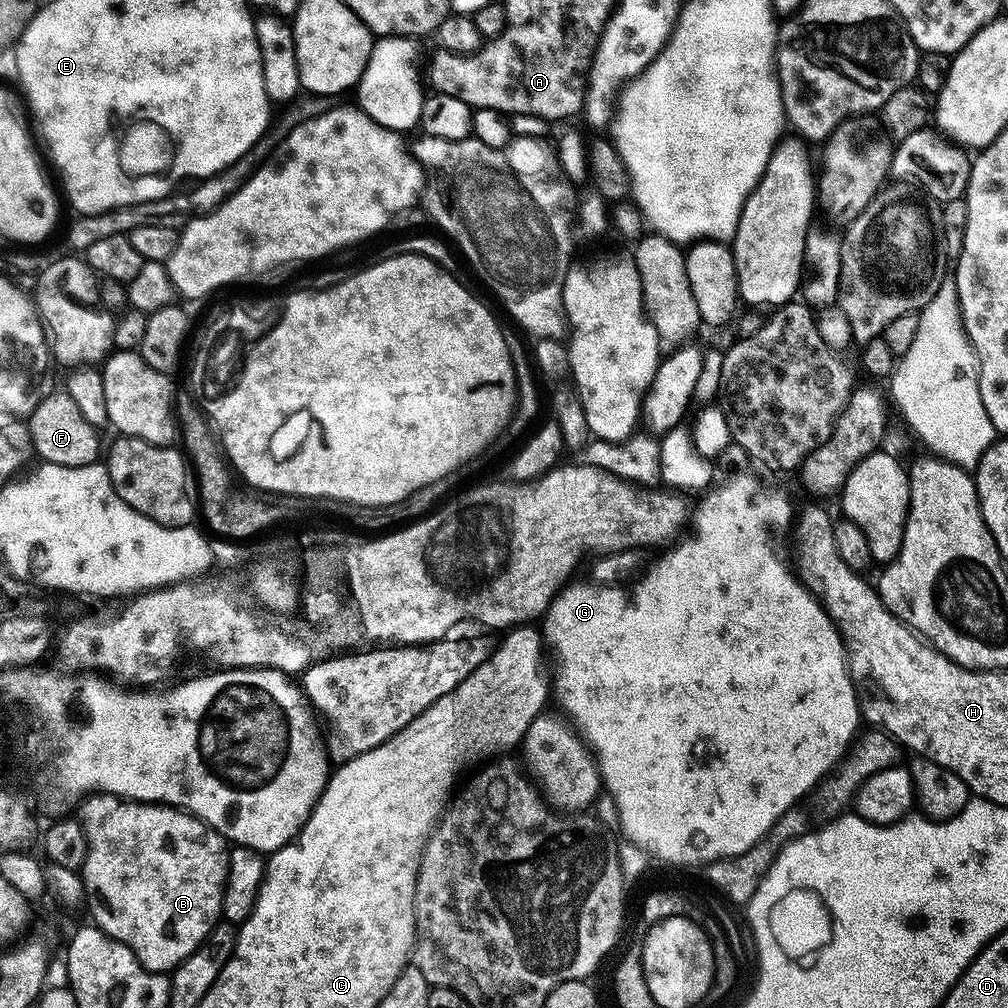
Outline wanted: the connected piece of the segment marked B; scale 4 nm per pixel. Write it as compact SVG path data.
M93 794L80 805L78 816L88 839L82 879L86 908L96 919L95 927L125 944L147 972L171 973L221 923L229 845L219 832L191 812L167 804Z

